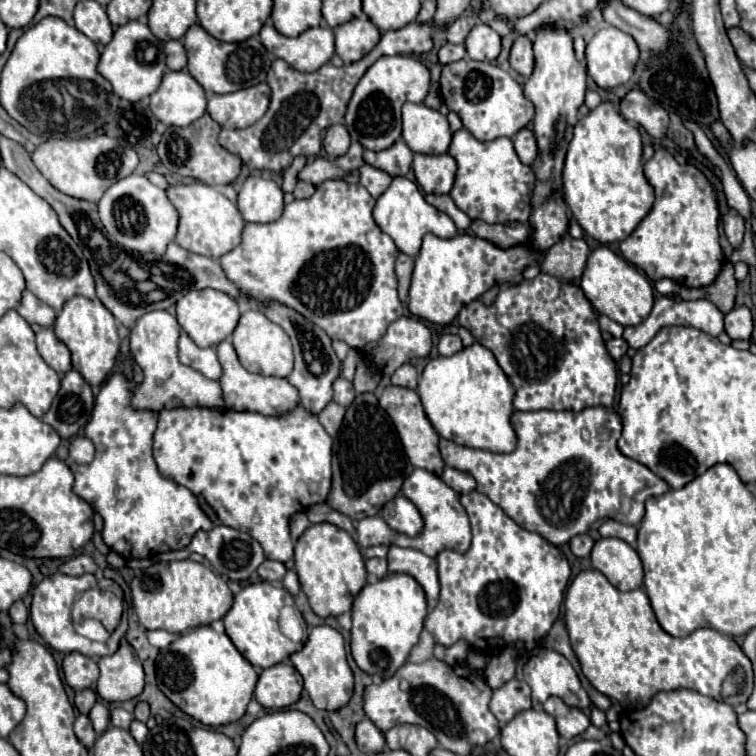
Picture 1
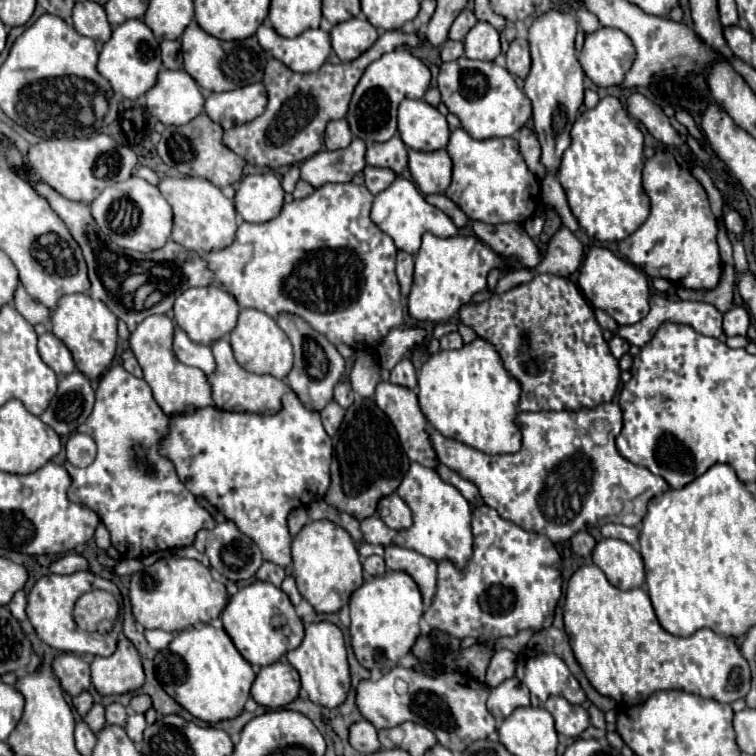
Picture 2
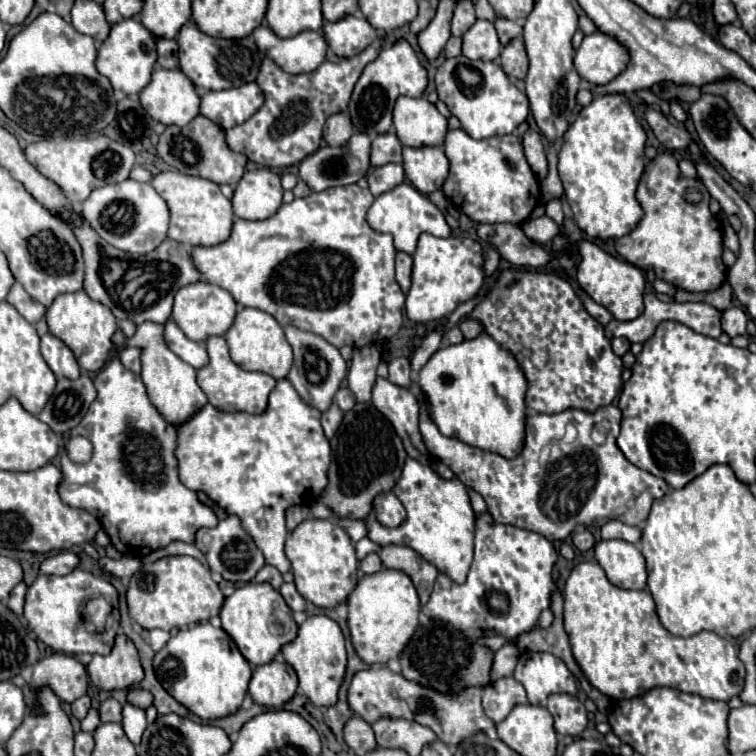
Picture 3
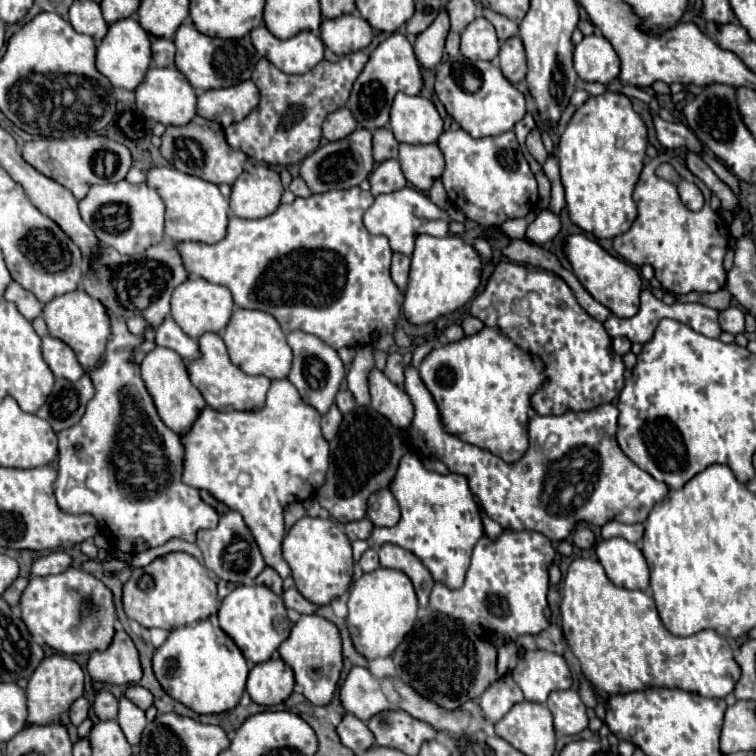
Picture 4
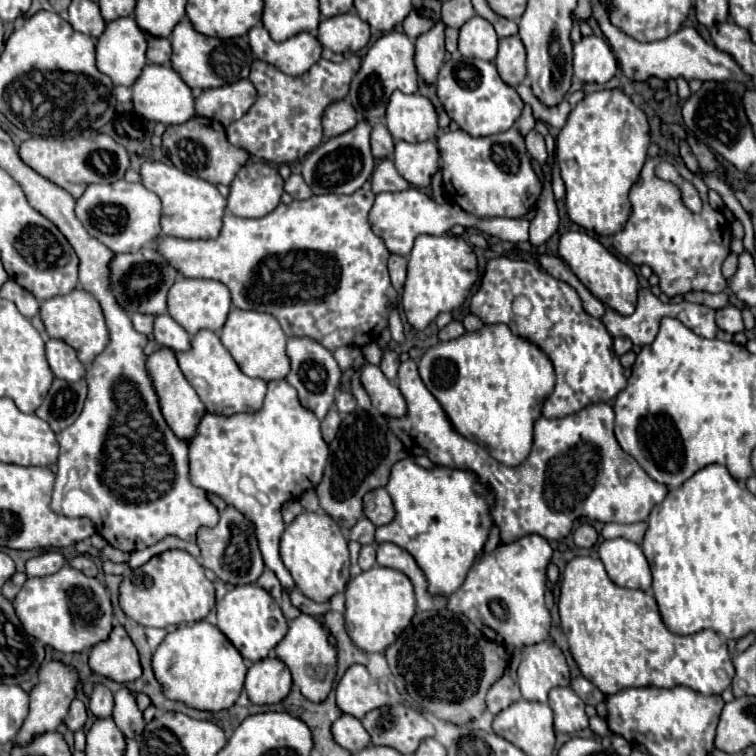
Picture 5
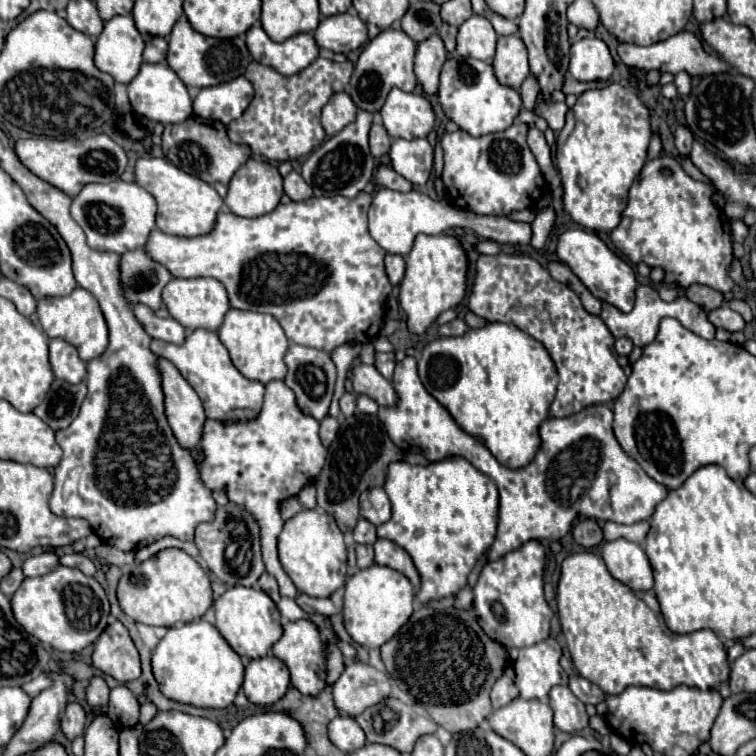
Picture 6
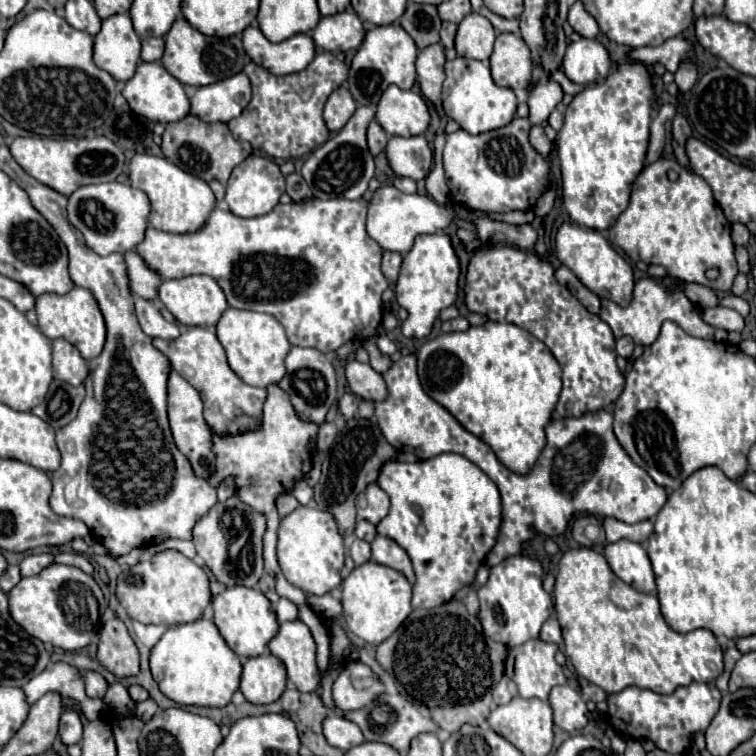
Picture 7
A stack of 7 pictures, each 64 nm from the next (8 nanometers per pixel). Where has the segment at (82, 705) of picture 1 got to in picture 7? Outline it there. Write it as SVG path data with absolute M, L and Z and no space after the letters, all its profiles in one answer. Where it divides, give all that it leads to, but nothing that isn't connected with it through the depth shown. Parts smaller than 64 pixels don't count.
M66 710L60 718L60 728L58 728L60 740L62 744L70 746L70 744L78 744L82 740L82 722L80 722L80 714L74 710Z

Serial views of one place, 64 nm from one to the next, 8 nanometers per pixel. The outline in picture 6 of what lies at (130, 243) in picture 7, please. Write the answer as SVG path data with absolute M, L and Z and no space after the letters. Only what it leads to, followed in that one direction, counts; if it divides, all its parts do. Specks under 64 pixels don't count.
M116 180L108 184L86 184L80 194L72 198L70 214L84 230L88 246L124 254L126 250L142 248L146 244L148 234L156 226L156 200L134 182Z

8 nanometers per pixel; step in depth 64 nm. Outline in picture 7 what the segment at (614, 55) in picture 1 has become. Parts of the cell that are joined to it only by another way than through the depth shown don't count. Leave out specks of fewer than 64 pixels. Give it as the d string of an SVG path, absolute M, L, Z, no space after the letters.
M580 38L568 44L562 70L574 84L584 86L590 82L600 82L608 76L610 58L598 40Z

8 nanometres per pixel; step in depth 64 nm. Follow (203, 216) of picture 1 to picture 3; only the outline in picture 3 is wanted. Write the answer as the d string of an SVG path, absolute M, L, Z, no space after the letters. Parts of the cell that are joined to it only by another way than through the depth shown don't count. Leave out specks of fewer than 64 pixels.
M158 172L150 184L166 200L170 208L168 238L190 246L216 246L230 236L234 212L230 200L224 198L218 184L182 172Z

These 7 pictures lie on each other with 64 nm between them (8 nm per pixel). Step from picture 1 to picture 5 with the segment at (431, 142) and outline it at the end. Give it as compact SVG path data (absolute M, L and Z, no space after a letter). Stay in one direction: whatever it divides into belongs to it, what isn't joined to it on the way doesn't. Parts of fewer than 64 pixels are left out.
M396 90L386 106L386 126L394 140L424 142L436 138L438 114L422 94L404 94Z

